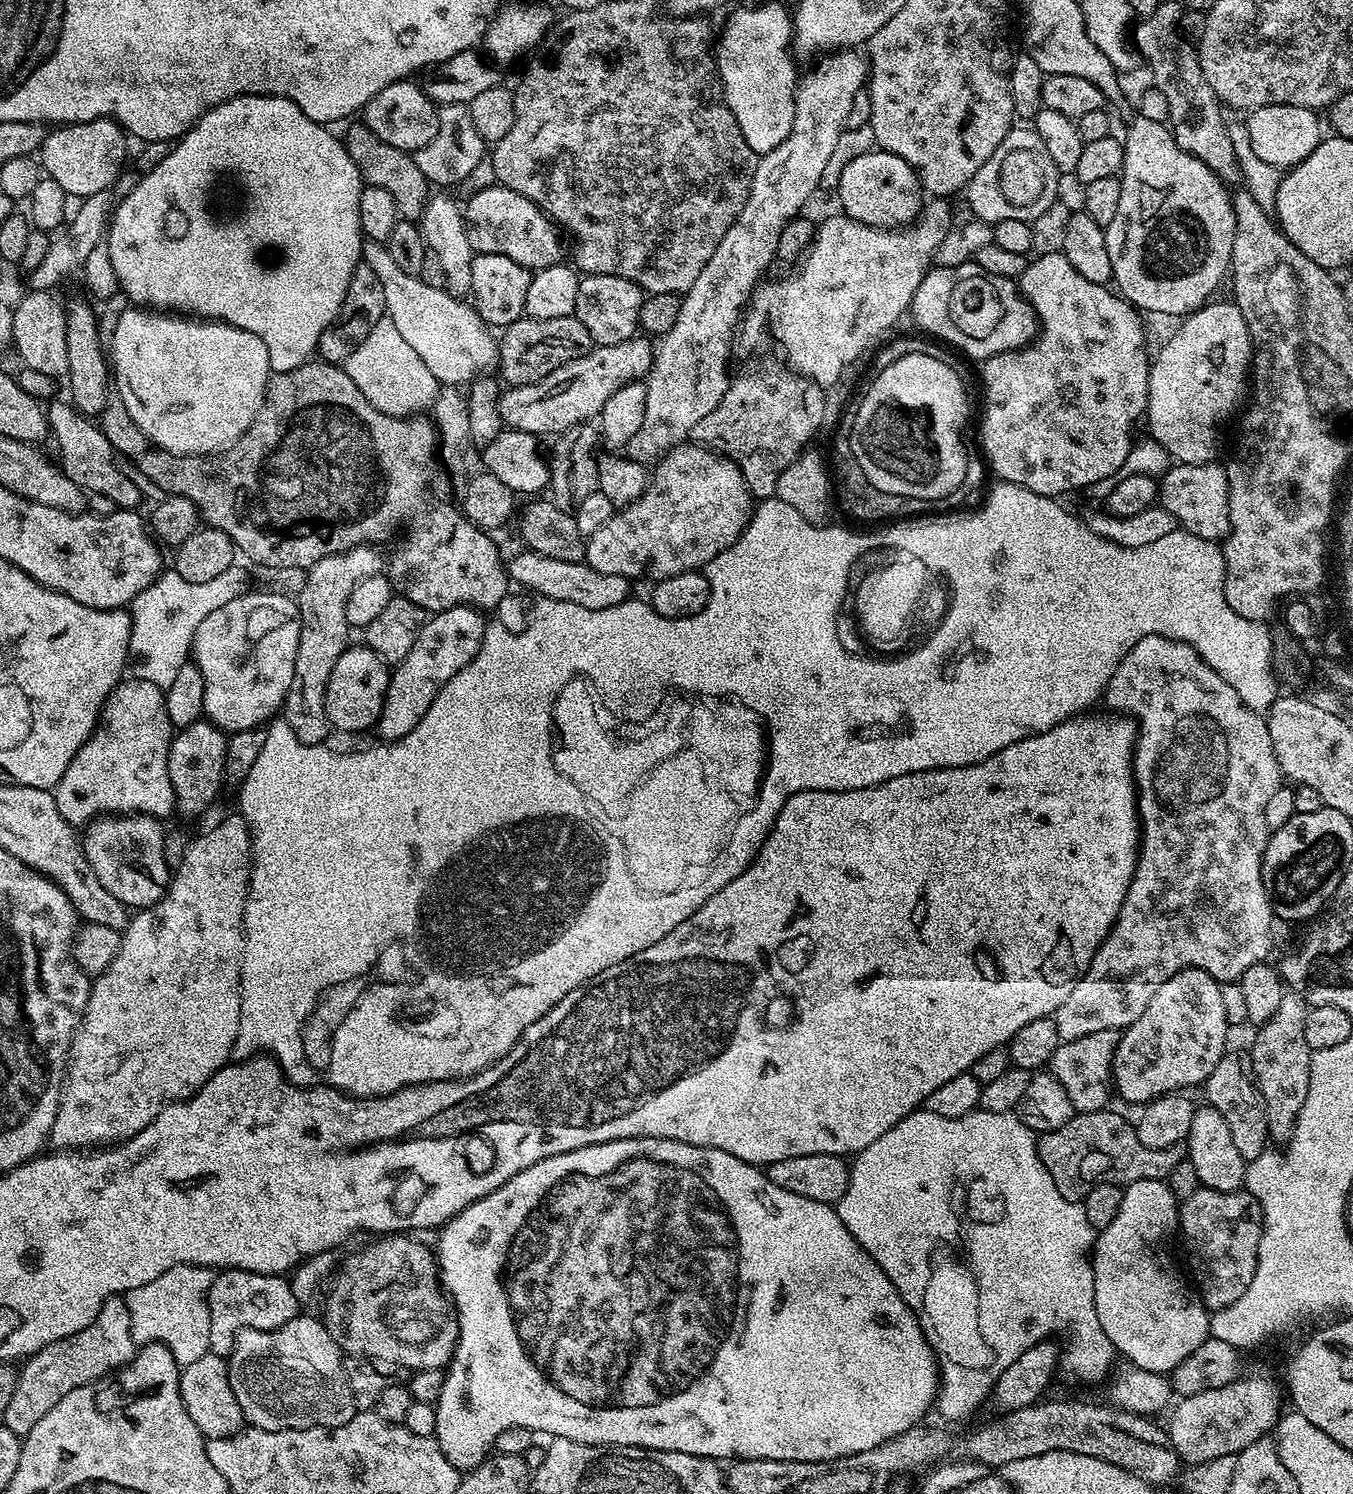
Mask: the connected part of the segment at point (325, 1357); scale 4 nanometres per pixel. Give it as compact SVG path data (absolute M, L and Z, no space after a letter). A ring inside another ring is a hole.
M299 1314L281 1328L270 1329L269 1332L241 1335L230 1357L230 1364L234 1369L235 1379L244 1380L238 1384L238 1395L245 1421L271 1432L291 1428L337 1428L350 1422L350 1418L356 1416L357 1409L354 1407L350 1382L346 1382L344 1358L345 1353L341 1352L328 1333L323 1319L316 1317L315 1320L306 1314Z

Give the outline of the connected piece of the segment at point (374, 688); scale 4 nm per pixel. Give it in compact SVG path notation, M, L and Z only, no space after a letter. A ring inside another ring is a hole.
M367 646L348 647L338 658L334 670L330 674L330 682L326 682L326 714L329 725L340 732L364 732L375 729L376 721L380 719L380 711L388 689L389 665L383 658L374 654Z

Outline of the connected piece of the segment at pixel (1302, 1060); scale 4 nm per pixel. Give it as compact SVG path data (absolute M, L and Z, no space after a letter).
M1286 994L1274 1010L1274 1018L1255 1029L1256 1041L1252 1044L1250 1059L1252 1074L1256 1077L1256 1085L1264 1099L1266 1118L1268 1119L1268 1135L1280 1146L1287 1145L1294 1134L1294 1126L1298 1114L1302 1110L1302 1102L1306 1102L1306 1094L1310 1090L1310 1062L1312 1047L1306 1042L1306 1014L1309 1001L1300 994Z

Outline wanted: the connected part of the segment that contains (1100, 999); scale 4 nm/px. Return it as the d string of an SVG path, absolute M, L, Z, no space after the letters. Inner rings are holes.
M1147 636L1139 640L1139 642L1130 649L1126 654L1126 658L1122 658L1118 670L1114 670L1114 674L1110 678L1107 688L1104 690L1102 700L1103 703L1106 702L1112 707L1109 709L1119 710L1121 713L1127 714L1131 719L1138 722L1136 729L1136 748L1132 751L1132 774L1136 777L1134 808L1140 817L1140 846L1134 856L1132 881L1130 882L1130 886L1124 890L1124 901L1118 906L1114 926L1108 929L1107 938L1100 941L1099 950L1095 952L1090 966L1084 969L1084 975L1077 979L1074 990L1070 990L1066 999L1060 1002L1059 1008L1055 1009L1054 1019L1058 1026L1058 1034L1060 1035L1061 1041L1086 1038L1086 1034L1095 1034L1098 1030L1123 1030L1129 1028L1131 1024L1138 1022L1138 1018L1142 1018L1142 1010L1146 1010L1146 1006L1150 1006L1150 998L1154 998L1154 993L1158 991L1158 986L1162 986L1162 982L1166 982L1166 978L1174 978L1174 974L1178 974L1184 968L1201 968L1202 970L1206 970L1206 974L1210 974L1218 981L1236 982L1239 981L1242 974L1246 974L1246 970L1250 970L1250 966L1265 963L1265 961L1269 959L1268 955L1272 952L1272 924L1274 925L1274 917L1272 915L1272 899L1269 898L1268 891L1264 888L1264 883L1262 882L1262 858L1264 857L1264 851L1268 845L1268 837L1270 835L1270 830L1266 826L1266 801L1272 797L1274 790L1278 790L1282 786L1282 773L1278 762L1274 758L1274 746L1270 746L1267 719L1265 719L1261 713L1250 710L1250 706L1246 706L1246 702L1242 702L1242 698L1238 698L1238 694L1234 694L1234 686L1230 686L1230 682L1226 682L1226 678L1219 676L1190 645L1181 640L1171 640L1165 636Z

